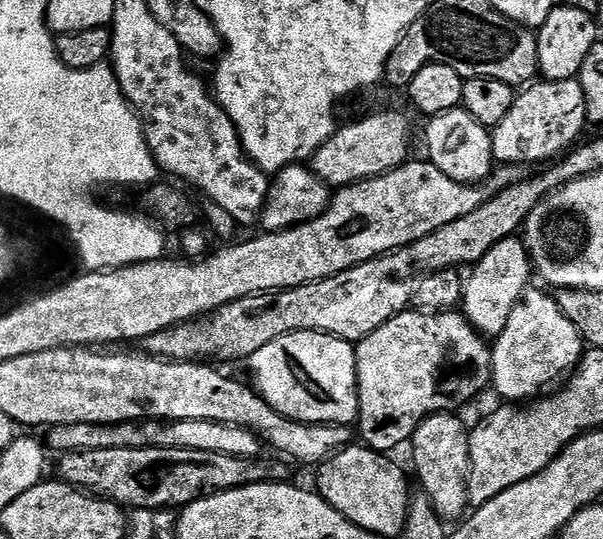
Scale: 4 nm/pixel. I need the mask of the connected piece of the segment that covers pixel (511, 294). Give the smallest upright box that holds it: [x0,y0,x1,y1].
[460,238,532,338]

